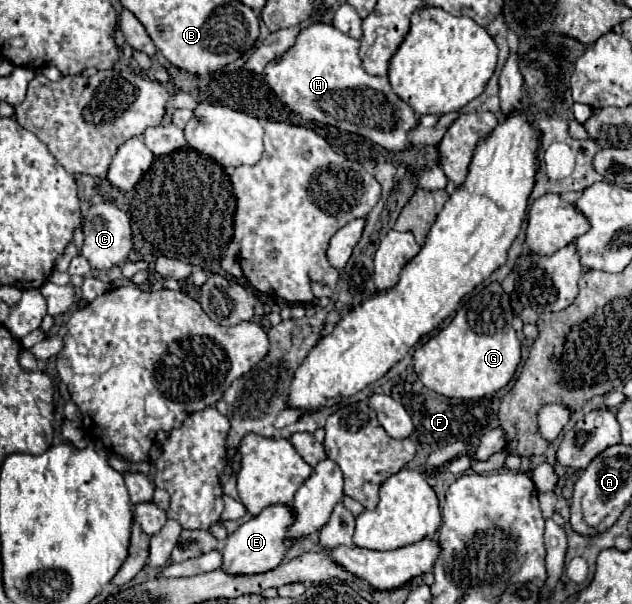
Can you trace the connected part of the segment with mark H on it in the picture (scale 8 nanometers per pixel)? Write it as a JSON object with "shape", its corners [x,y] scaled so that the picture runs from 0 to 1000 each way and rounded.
{"shape":[[[513,36],[494,40],[491,46],[484,46],[472,56],[465,79],[459,79],[459,86],[453,86],[453,93],[446,93],[437,103],[427,103],[421,109],[421,119],[418,119],[421,136],[437,152],[437,159],[443,159],[446,169],[456,172],[456,179],[465,189],[472,189],[484,199],[525,205],[538,215],[570,222],[570,225],[589,232],[592,238],[604,242],[611,252],[652,248],[655,238],[649,232],[649,219],[665,205],[658,185],[636,162],[630,162],[623,156],[623,149],[614,136],[614,126],[585,126],[576,116],[566,83],[570,83],[570,70],[541,56],[525,40],[513,40]]]}

